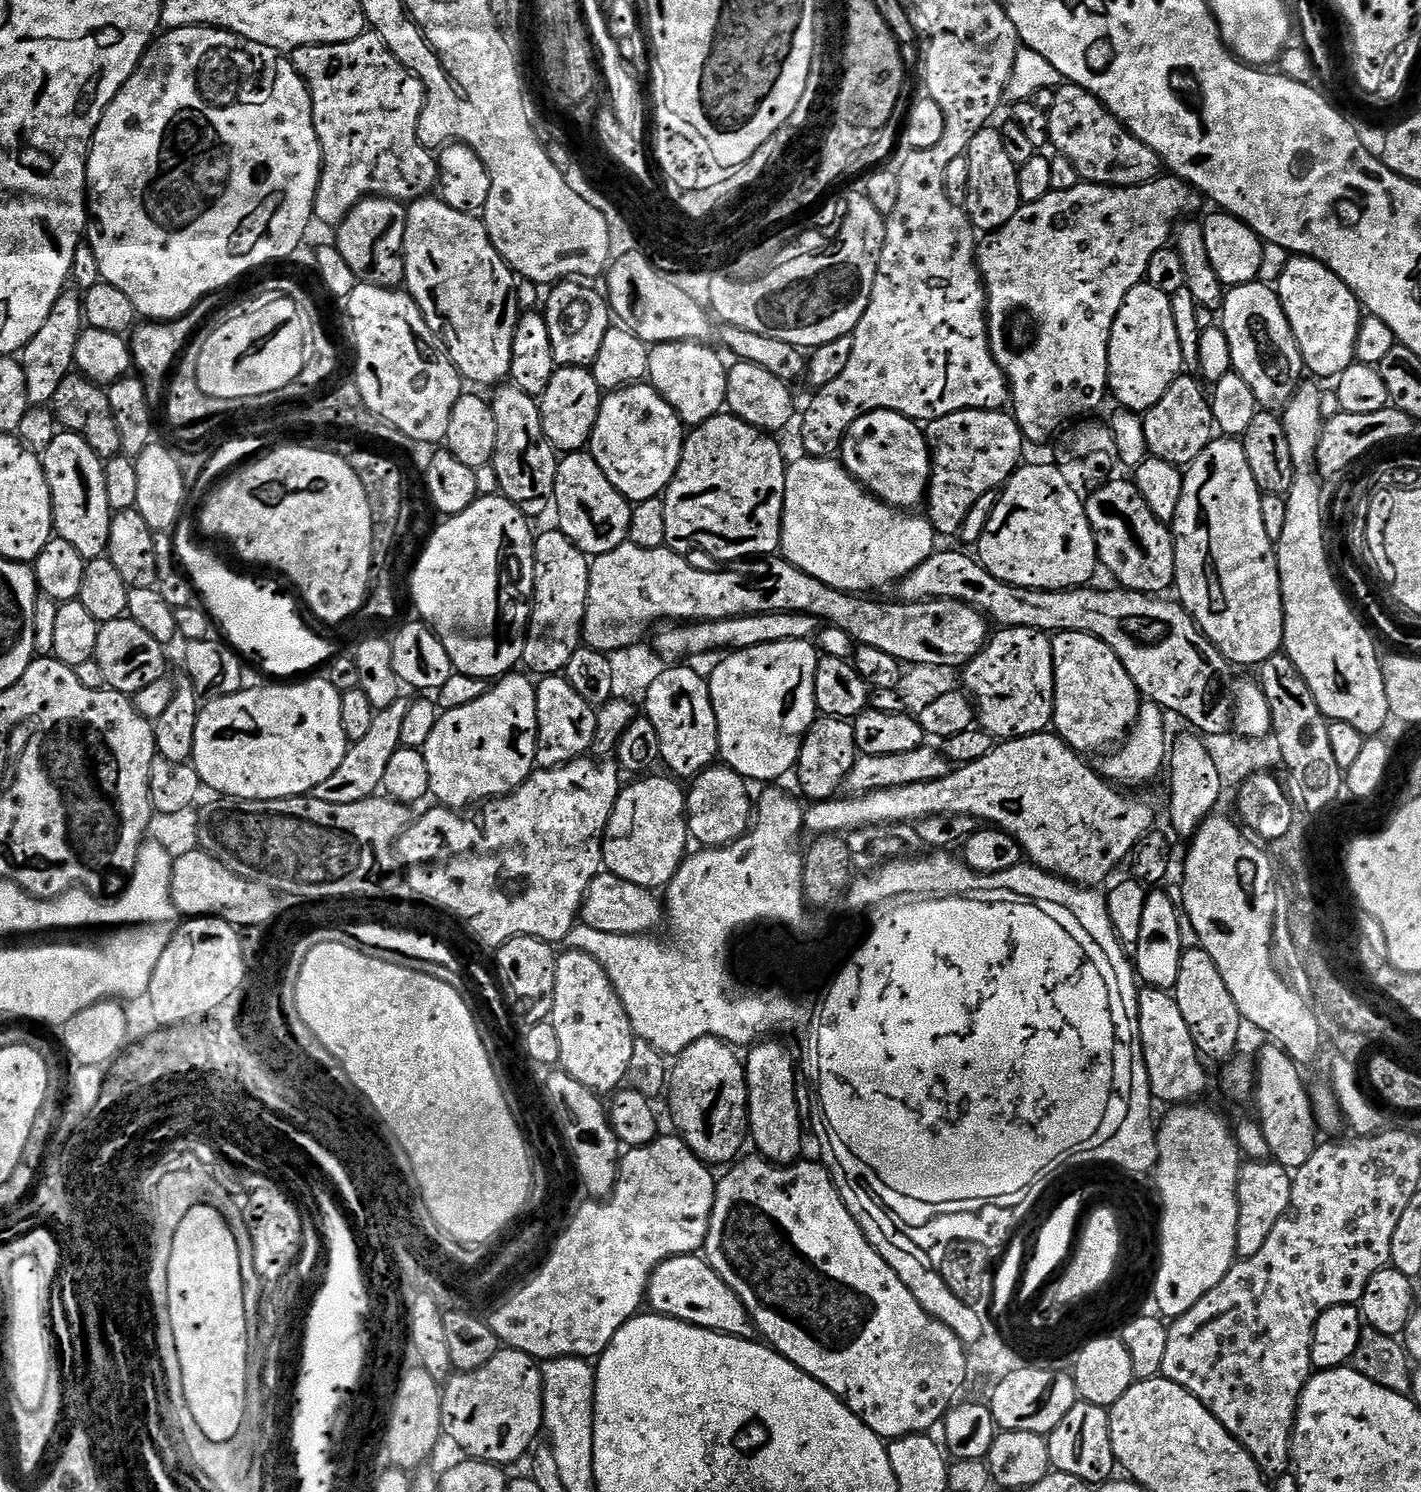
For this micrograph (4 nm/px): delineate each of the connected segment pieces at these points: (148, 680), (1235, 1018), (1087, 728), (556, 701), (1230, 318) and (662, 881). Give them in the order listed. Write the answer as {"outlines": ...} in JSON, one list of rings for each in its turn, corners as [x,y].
{"outlines":[[[[121,618],[100,625],[94,659],[102,670],[105,685],[111,691],[123,692],[125,696],[132,698],[138,690],[165,679],[164,652],[165,645],[160,644],[158,638],[152,637],[146,630],[142,630],[138,622]]],[[[1185,947],[1182,966],[1178,966],[1178,982],[1174,995],[1178,1002],[1178,1010],[1182,1010],[1182,1018],[1190,1030],[1190,1038],[1194,1038],[1194,1046],[1200,1051],[1201,1057],[1208,1062],[1231,1061],[1237,1055],[1236,1047],[1240,1044],[1242,1017],[1238,1010],[1238,1002],[1234,1002],[1218,966],[1214,966],[1214,958],[1210,958],[1204,948]]],[[[1057,632],[1051,637],[1052,661],[1054,662],[1054,714],[1052,724],[1055,735],[1068,747],[1081,754],[1100,752],[1103,748],[1119,745],[1128,736],[1139,718],[1142,697],[1134,686],[1126,666],[1118,662],[1118,654],[1098,638],[1085,632]]],[[[553,674],[536,684],[536,709],[538,710],[538,738],[536,739],[536,768],[560,768],[572,760],[587,757],[592,751],[596,708],[574,686],[568,677]]],[[[1257,282],[1228,288],[1224,294],[1223,316],[1222,327],[1230,342],[1232,371],[1254,390],[1254,398],[1261,409],[1282,410],[1299,390],[1306,369],[1275,287]]],[[[667,775],[651,776],[637,779],[640,781],[629,788],[627,785],[616,799],[608,829],[604,831],[603,867],[626,882],[660,890],[672,881],[686,859],[690,837],[685,789],[680,789],[676,785],[679,783]]]]}

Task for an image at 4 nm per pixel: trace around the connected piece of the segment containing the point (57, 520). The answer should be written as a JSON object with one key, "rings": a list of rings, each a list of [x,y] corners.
{"rings":[[[57,431],[54,442],[42,453],[46,482],[52,495],[52,526],[55,535],[70,542],[84,561],[99,560],[107,553],[113,510],[106,498],[105,461],[78,434]]]}

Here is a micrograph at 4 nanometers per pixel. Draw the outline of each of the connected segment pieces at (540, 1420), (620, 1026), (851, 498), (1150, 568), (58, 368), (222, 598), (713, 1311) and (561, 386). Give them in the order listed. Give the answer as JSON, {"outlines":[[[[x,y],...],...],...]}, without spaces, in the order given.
{"outlines":[[[[505,1347],[476,1371],[457,1371],[443,1381],[440,1405],[443,1435],[449,1436],[465,1457],[509,1466],[529,1455],[544,1427],[541,1369],[533,1357]]],[[[564,950],[557,955],[550,1003],[550,1019],[560,1043],[559,1067],[594,1093],[615,1093],[628,1079],[637,1037],[606,970],[591,952]]],[[[809,455],[803,459],[787,465],[784,517],[780,531],[783,559],[798,566],[798,570],[810,574],[810,578],[818,578],[818,582],[826,582],[826,586],[839,592],[868,594],[871,588],[895,585],[937,551],[938,533],[932,529],[932,523],[927,518],[920,517],[919,520],[912,516],[916,514],[891,508],[884,501],[876,499],[848,473],[839,459]]],[[[1109,479],[1087,497],[1084,509],[1096,539],[1096,554],[1099,563],[1117,580],[1121,589],[1145,594],[1164,594],[1176,583],[1176,541],[1172,539],[1169,525],[1163,524],[1146,506],[1146,498],[1136,489],[1131,479]]],[[[65,291],[58,298],[58,302],[54,302],[54,310],[50,310],[50,318],[42,322],[42,330],[38,330],[38,334],[34,334],[34,338],[30,338],[28,345],[22,349],[29,405],[51,405],[62,378],[66,378],[73,371],[78,338],[85,323],[81,297],[75,291],[72,291],[73,293],[71,291]]],[[[188,552],[182,556],[182,564],[190,577],[195,591],[204,601],[203,607],[218,625],[223,639],[231,644],[245,661],[260,664],[268,678],[296,678],[299,672],[327,665],[334,651],[316,632],[304,625],[296,604],[284,592],[272,584],[239,576],[212,556],[199,556]]],[[[700,1254],[663,1260],[648,1280],[646,1304],[657,1316],[669,1316],[671,1320],[681,1320],[684,1324],[693,1324],[711,1332],[721,1332],[743,1340],[751,1340],[757,1335],[756,1325],[738,1294],[726,1286],[724,1279]]],[[[557,367],[550,386],[538,398],[542,430],[546,439],[561,453],[579,452],[589,447],[598,418],[602,393],[587,367]]]]}

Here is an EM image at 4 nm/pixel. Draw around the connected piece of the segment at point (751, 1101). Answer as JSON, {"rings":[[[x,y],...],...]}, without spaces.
{"rings":[[[768,1038],[763,1042],[757,1042],[751,1045],[749,1056],[746,1056],[746,1063],[744,1066],[744,1077],[748,1079],[748,1126],[750,1129],[750,1140],[751,1143],[756,1143],[755,1151],[759,1155],[763,1156],[765,1160],[772,1161],[773,1164],[790,1164],[801,1159],[802,1153],[800,1153],[800,1147],[803,1146],[804,1140],[804,1128],[806,1132],[806,1124],[800,1121],[800,1100],[796,1097],[796,1068],[792,1065],[792,1056],[783,1048],[780,1044],[775,1044],[775,1039]]]}

